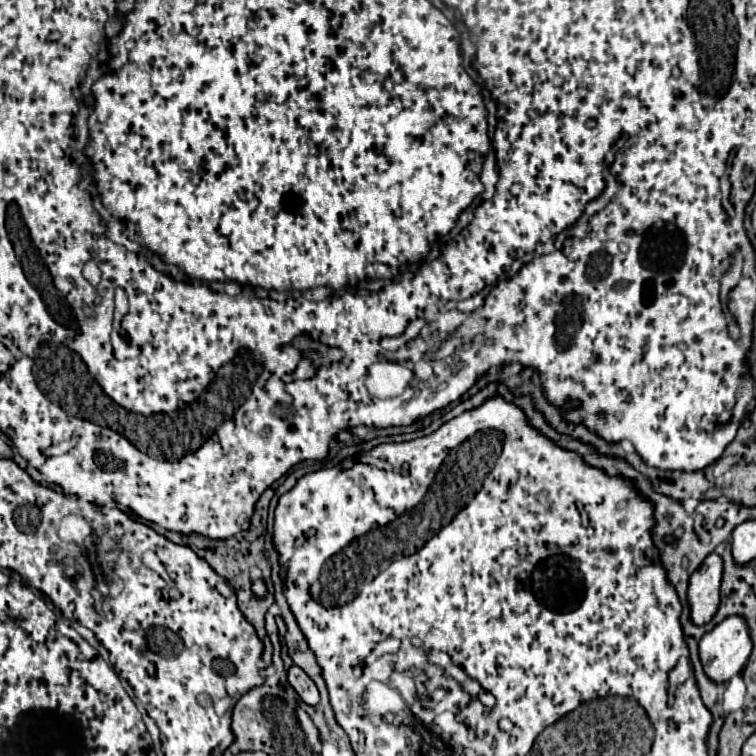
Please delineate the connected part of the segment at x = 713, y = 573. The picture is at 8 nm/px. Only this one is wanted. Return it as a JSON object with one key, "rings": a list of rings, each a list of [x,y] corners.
{"rings":[[[711,552],[703,564],[693,572],[691,576],[691,582],[693,582],[693,588],[689,588],[687,596],[689,596],[689,608],[691,608],[691,622],[701,626],[701,624],[707,624],[713,614],[717,612],[717,606],[719,606],[719,586],[721,586],[721,574],[723,574],[723,560],[717,552]]]}

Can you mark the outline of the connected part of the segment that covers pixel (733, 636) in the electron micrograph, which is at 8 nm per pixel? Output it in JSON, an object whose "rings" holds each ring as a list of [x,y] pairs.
{"rings":[[[741,616],[725,618],[699,642],[703,670],[715,684],[729,682],[737,676],[743,670],[751,650],[753,642],[749,638],[749,628]]]}

